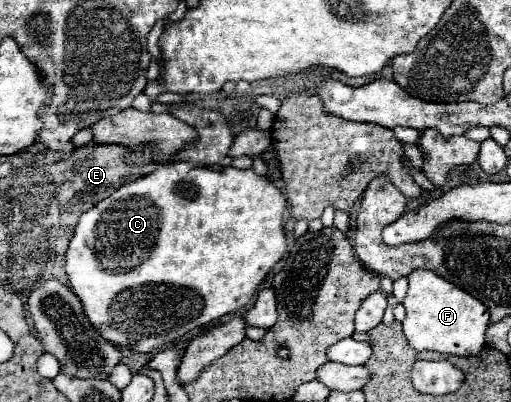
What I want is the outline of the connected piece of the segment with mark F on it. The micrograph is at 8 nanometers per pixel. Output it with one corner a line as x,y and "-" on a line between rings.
414,272
408,276
410,286
404,298
406,318
402,320
404,334
414,350
434,350
452,356
478,356
486,344
488,312
486,306
462,288
440,278
436,272

